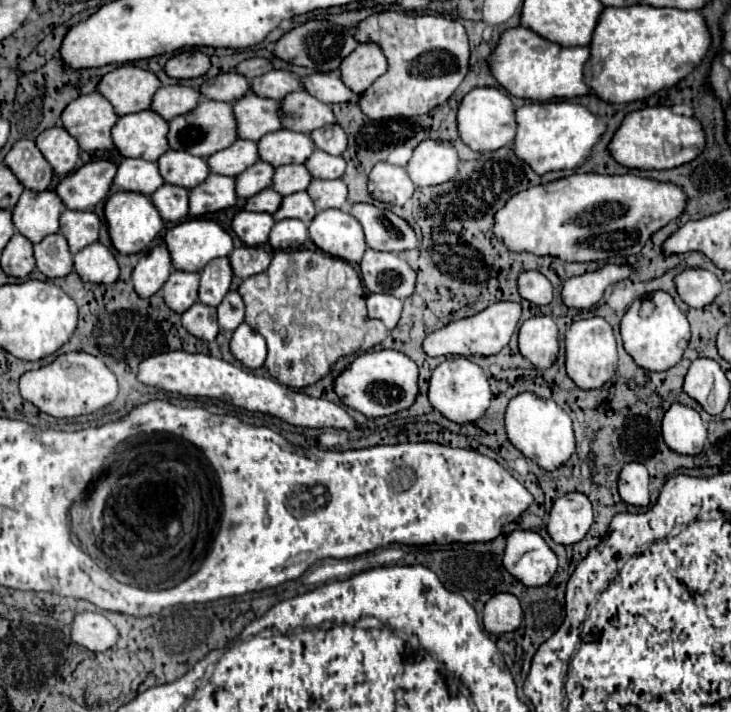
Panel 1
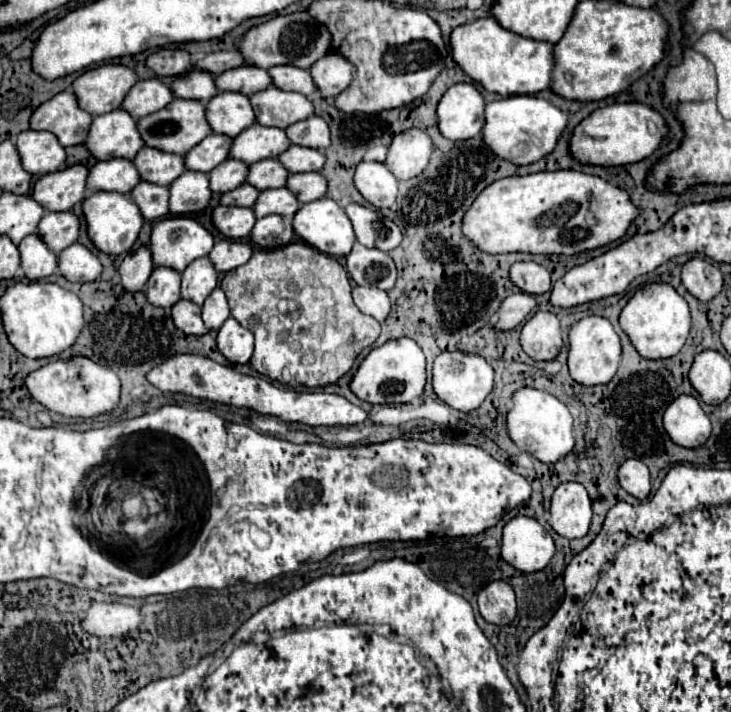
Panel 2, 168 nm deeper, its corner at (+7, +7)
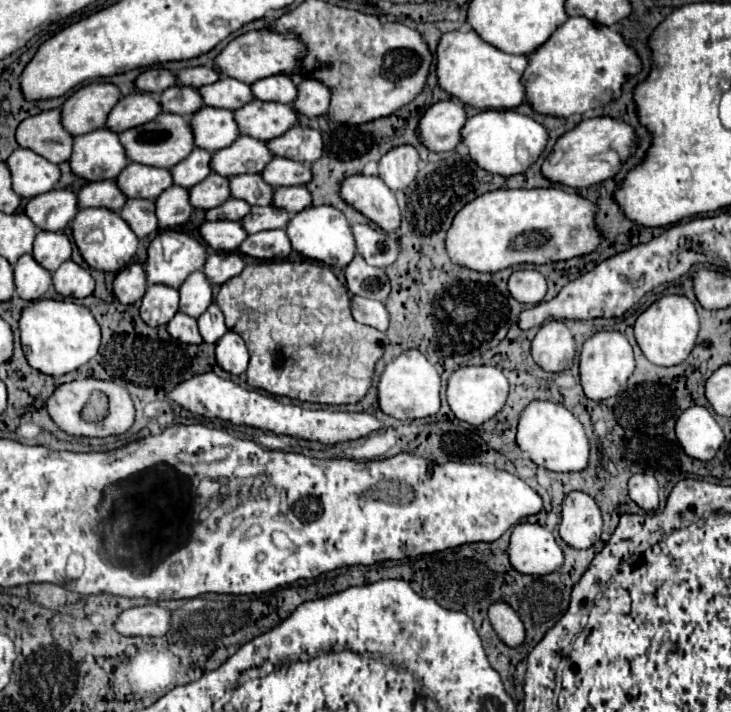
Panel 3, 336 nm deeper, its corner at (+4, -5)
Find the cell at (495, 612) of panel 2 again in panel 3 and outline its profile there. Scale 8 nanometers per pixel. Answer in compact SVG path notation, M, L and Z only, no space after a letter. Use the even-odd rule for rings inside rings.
M502 600L490 604L488 618L490 618L490 624L492 624L492 628L496 630L496 634L500 636L502 642L506 642L508 646L522 644L524 624L520 622L518 614L512 610L510 604L506 604Z

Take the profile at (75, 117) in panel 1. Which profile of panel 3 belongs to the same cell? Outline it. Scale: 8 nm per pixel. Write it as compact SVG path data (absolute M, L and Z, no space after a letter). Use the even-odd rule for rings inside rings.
M46 110L24 120L16 130L16 140L54 164L70 160L74 146L74 136L62 126L60 110Z

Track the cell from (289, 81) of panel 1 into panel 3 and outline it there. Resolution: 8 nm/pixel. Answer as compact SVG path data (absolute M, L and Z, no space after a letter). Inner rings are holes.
M224 78L216 84L208 84L204 88L198 88L198 92L204 96L206 106L214 108L228 108L232 112L240 110L248 102L254 100L254 94L248 84L236 80L236 78Z

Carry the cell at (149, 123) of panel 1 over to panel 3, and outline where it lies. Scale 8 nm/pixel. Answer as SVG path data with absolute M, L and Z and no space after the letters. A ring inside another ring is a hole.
M100 128L74 138L74 152L70 156L72 172L86 180L116 178L128 164L128 156L120 138L110 128Z

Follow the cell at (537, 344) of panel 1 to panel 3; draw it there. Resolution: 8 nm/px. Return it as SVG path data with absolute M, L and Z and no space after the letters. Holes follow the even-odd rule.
M562 320L540 326L532 340L532 358L546 372L562 372L574 364L574 340Z

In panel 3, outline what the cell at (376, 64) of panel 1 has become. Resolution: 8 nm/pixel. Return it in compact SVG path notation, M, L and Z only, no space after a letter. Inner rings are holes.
M304 78L300 84L300 96L294 102L294 108L304 114L304 116L322 116L328 112L330 106L330 98L332 98L332 90L316 80L316 78Z

